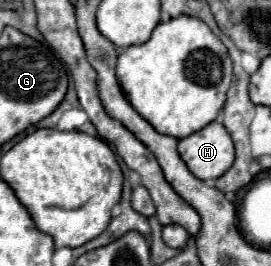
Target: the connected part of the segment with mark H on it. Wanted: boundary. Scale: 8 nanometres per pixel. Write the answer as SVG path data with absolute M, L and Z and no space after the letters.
M212 121L204 129L178 141L178 153L188 169L202 181L214 181L234 163L234 143L228 131Z

